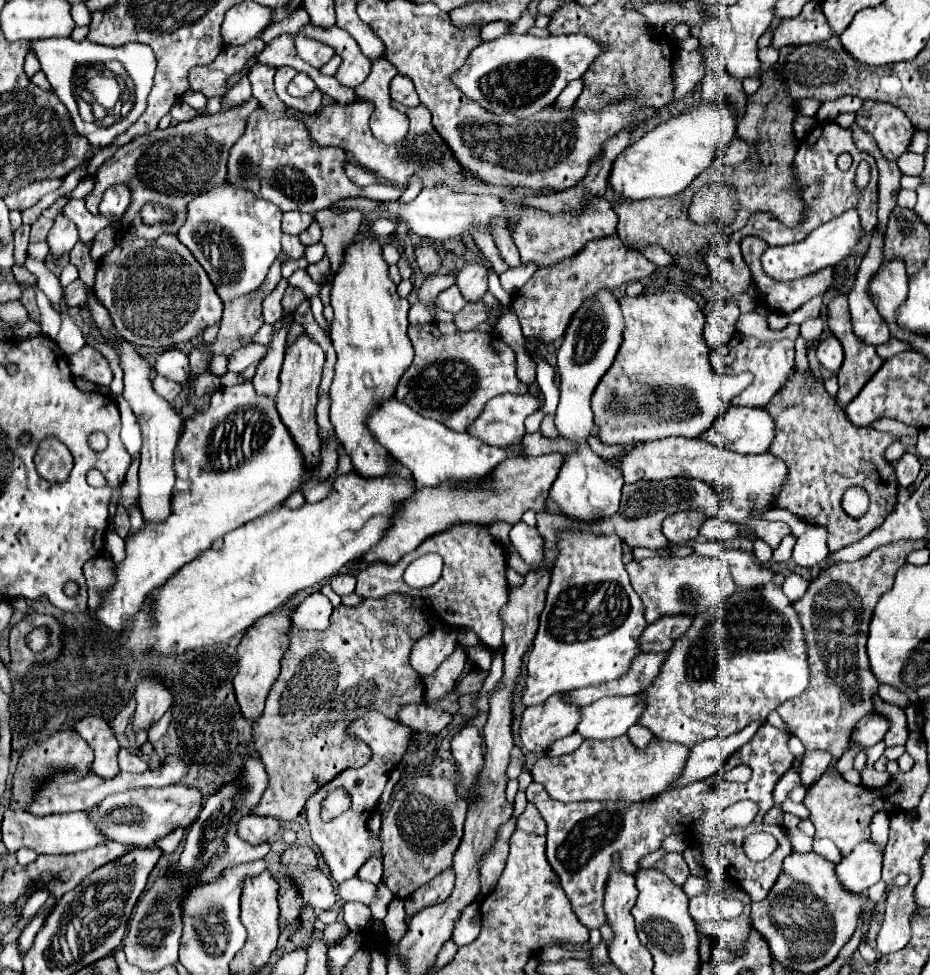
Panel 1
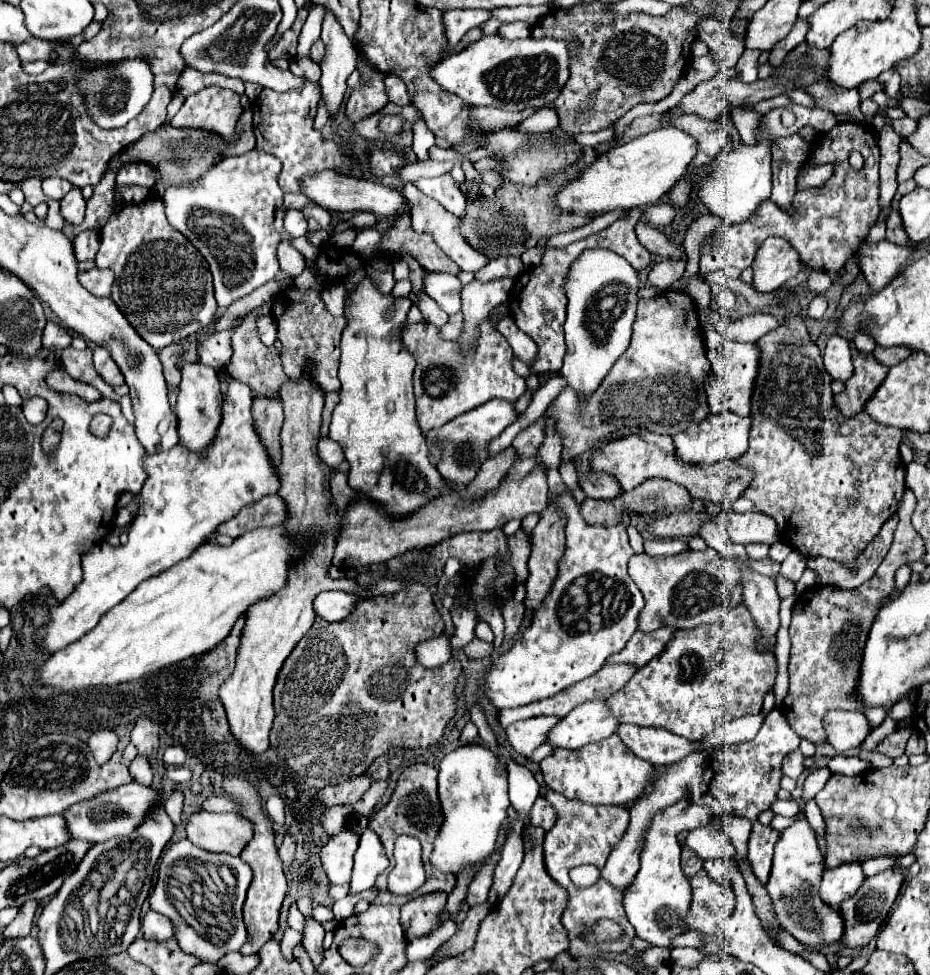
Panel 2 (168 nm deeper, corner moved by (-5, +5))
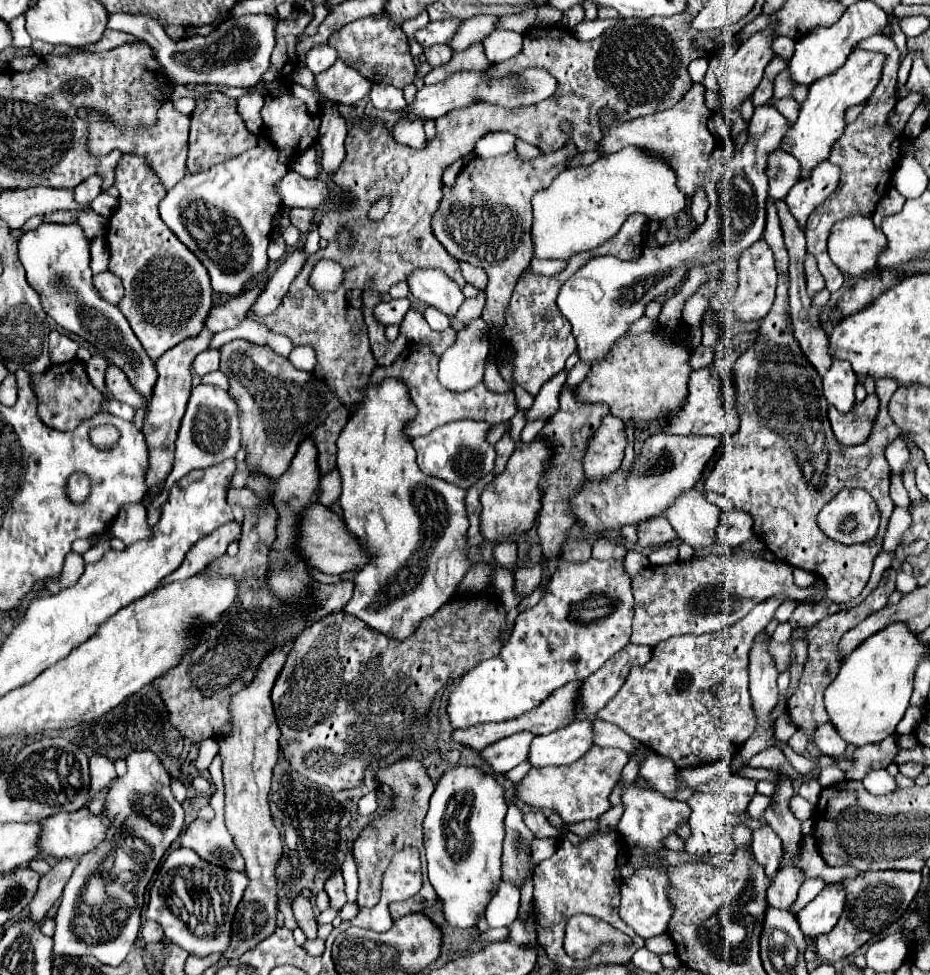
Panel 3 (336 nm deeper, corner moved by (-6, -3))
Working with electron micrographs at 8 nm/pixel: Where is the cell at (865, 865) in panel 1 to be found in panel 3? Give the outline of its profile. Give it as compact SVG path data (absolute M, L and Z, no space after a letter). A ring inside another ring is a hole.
M826 885L816 899L812 899L798 915L798 923L804 935L818 937L822 933L832 931L844 911L846 891L842 885Z

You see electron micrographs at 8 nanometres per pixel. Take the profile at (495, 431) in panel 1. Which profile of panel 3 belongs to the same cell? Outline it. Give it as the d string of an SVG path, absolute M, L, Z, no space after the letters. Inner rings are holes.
M454 421L436 431L412 439L412 445L418 453L420 469L430 477L440 477L448 483L454 483L462 489L470 489L478 479L486 477L494 469L496 449L488 443L488 433L492 425L480 421Z

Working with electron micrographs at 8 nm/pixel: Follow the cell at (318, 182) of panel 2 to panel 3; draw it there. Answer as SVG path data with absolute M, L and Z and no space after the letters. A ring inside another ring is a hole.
M292 169L278 183L278 193L282 195L282 203L288 207L318 209L322 203L326 203L330 199L330 191L324 181L306 179Z

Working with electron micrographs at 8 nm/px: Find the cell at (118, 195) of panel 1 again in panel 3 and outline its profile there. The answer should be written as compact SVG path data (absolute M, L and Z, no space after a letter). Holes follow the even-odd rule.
M172 101L164 103L158 111L158 125L148 129L148 131L120 131L112 123L106 123L98 117L96 111L88 111L84 119L90 125L90 151L94 156L102 156L103 150L109 148L120 149L124 153L134 153L144 159L148 159L148 165L152 165L152 171L158 175L160 183L166 189L172 189L184 175L186 175L186 151L188 151L188 125L190 119L188 115L182 115L174 109ZM90 115L90 117L88 117Z

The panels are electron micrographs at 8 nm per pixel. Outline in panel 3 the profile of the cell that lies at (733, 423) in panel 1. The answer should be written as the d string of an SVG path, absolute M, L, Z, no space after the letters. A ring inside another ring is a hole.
M664 433L652 435L652 437L646 439L646 443L642 447L642 453L636 457L636 461L632 465L632 473L630 473L628 479L620 469L620 471L616 471L614 475L610 475L608 479L604 479L600 483L586 481L584 489L576 495L576 499L572 499L572 513L576 515L576 519L580 523L584 523L586 529L590 529L590 533L604 533L604 531L620 529L620 527L632 525L632 523L638 525L644 519L664 515L664 511L668 507L672 507L672 503L684 491L690 491L702 479L702 473L704 473L708 461L714 457L714 453L718 449L718 443L720 443L718 437L700 437L700 435L682 437L682 435L664 435Z

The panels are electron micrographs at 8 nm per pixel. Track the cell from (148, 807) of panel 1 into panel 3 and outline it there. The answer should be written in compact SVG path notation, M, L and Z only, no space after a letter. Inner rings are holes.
M86 807L74 813L58 813L42 821L40 849L44 855L78 857L98 847L108 833L112 819L98 813L92 815Z

